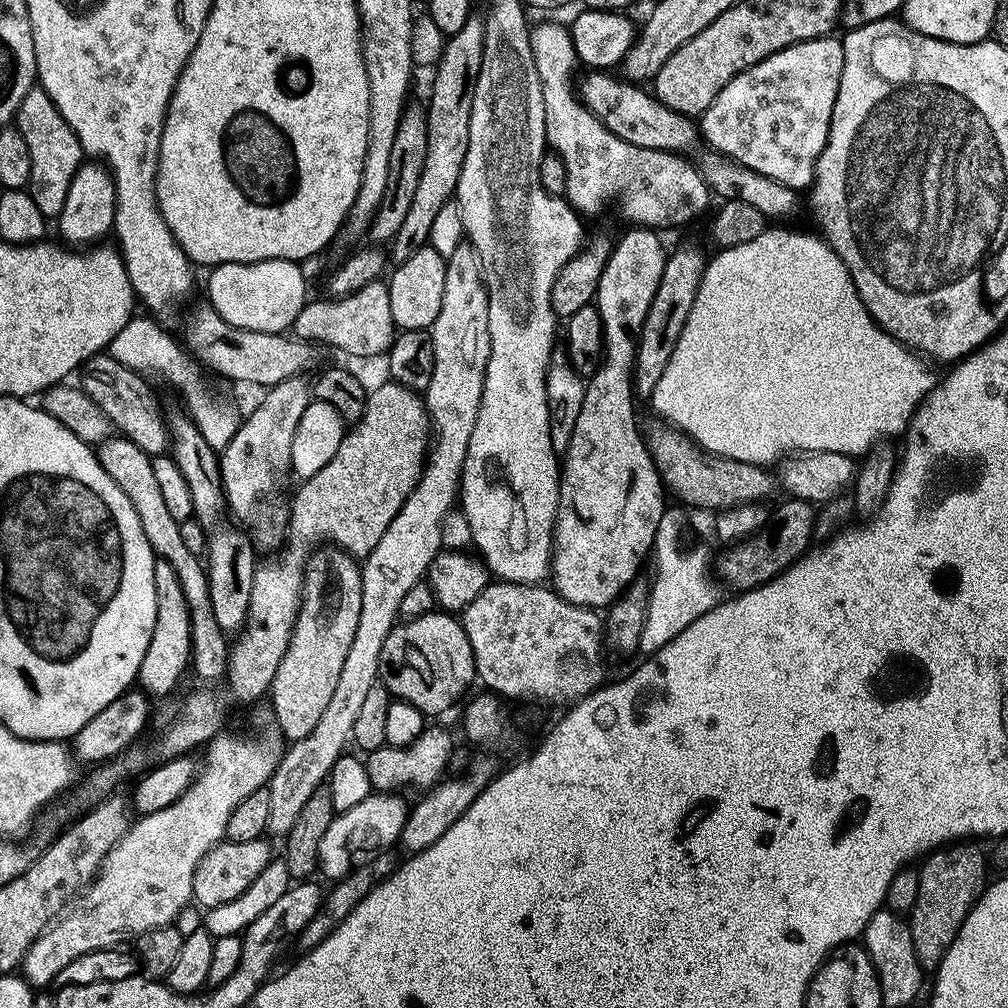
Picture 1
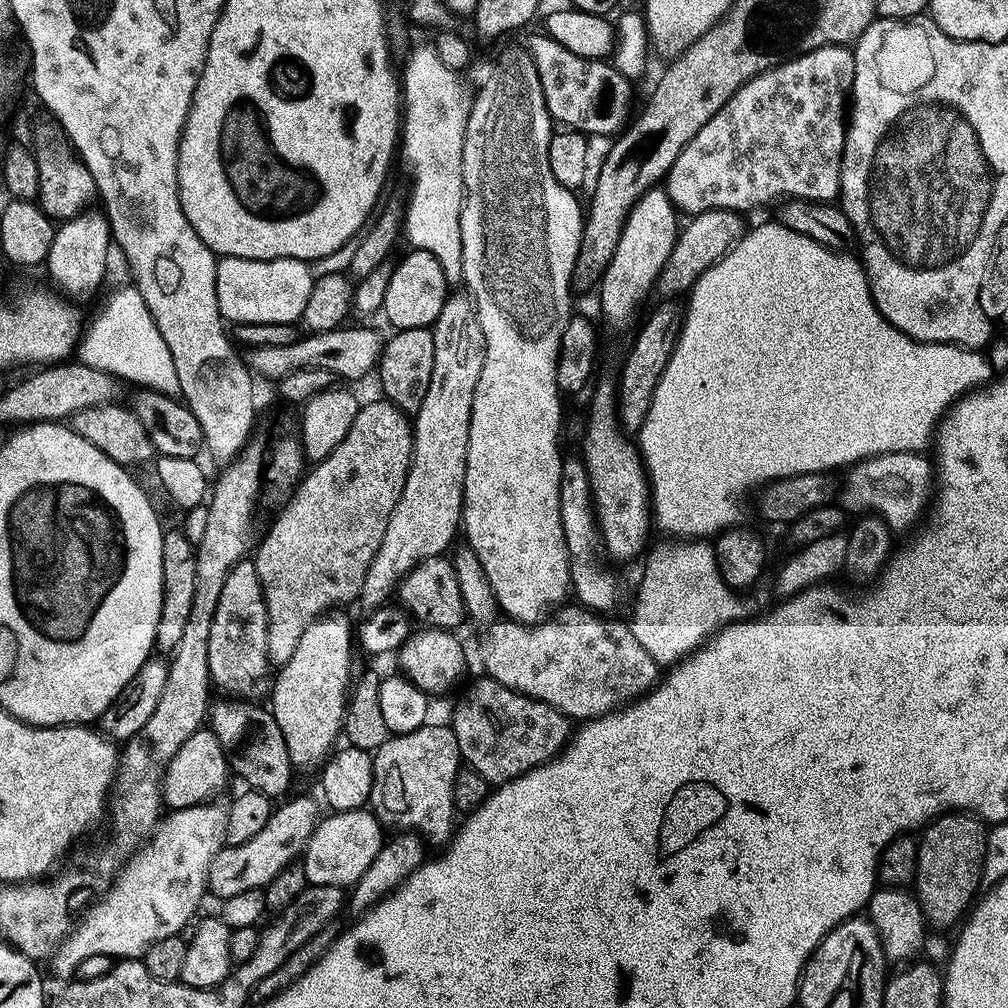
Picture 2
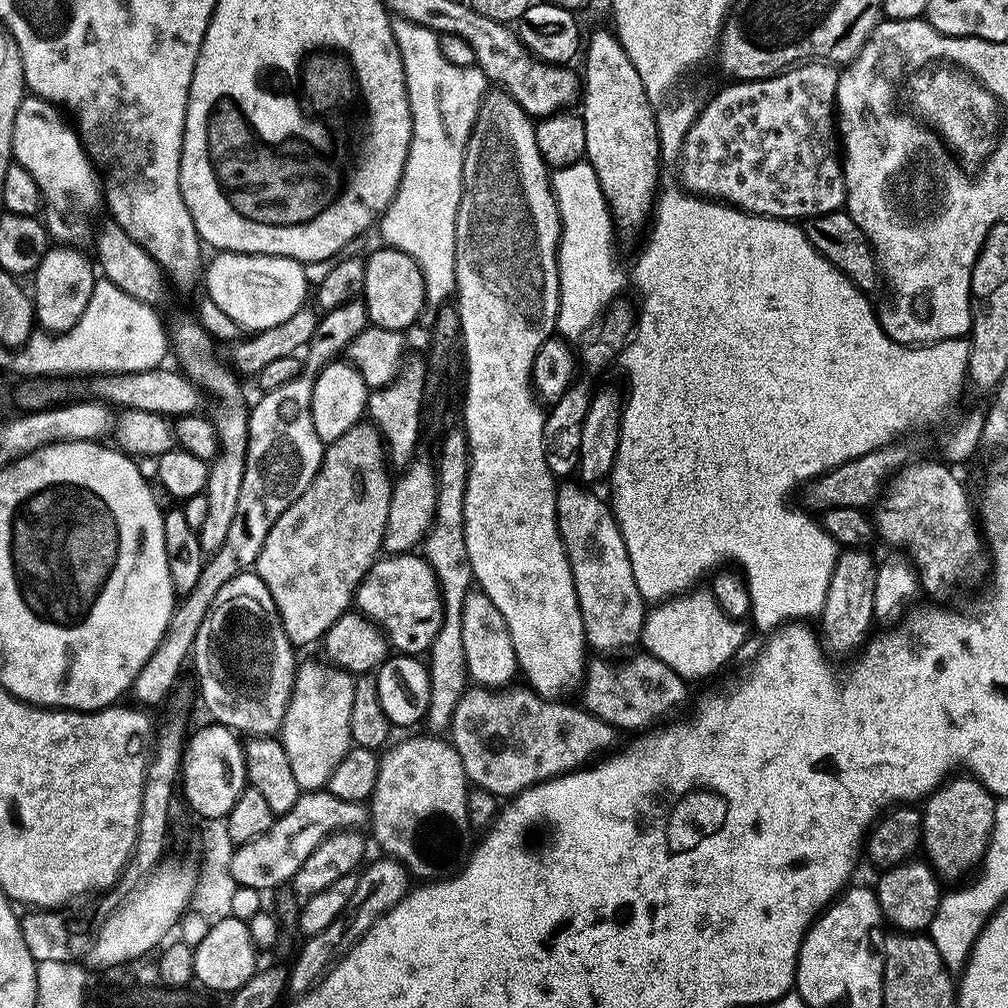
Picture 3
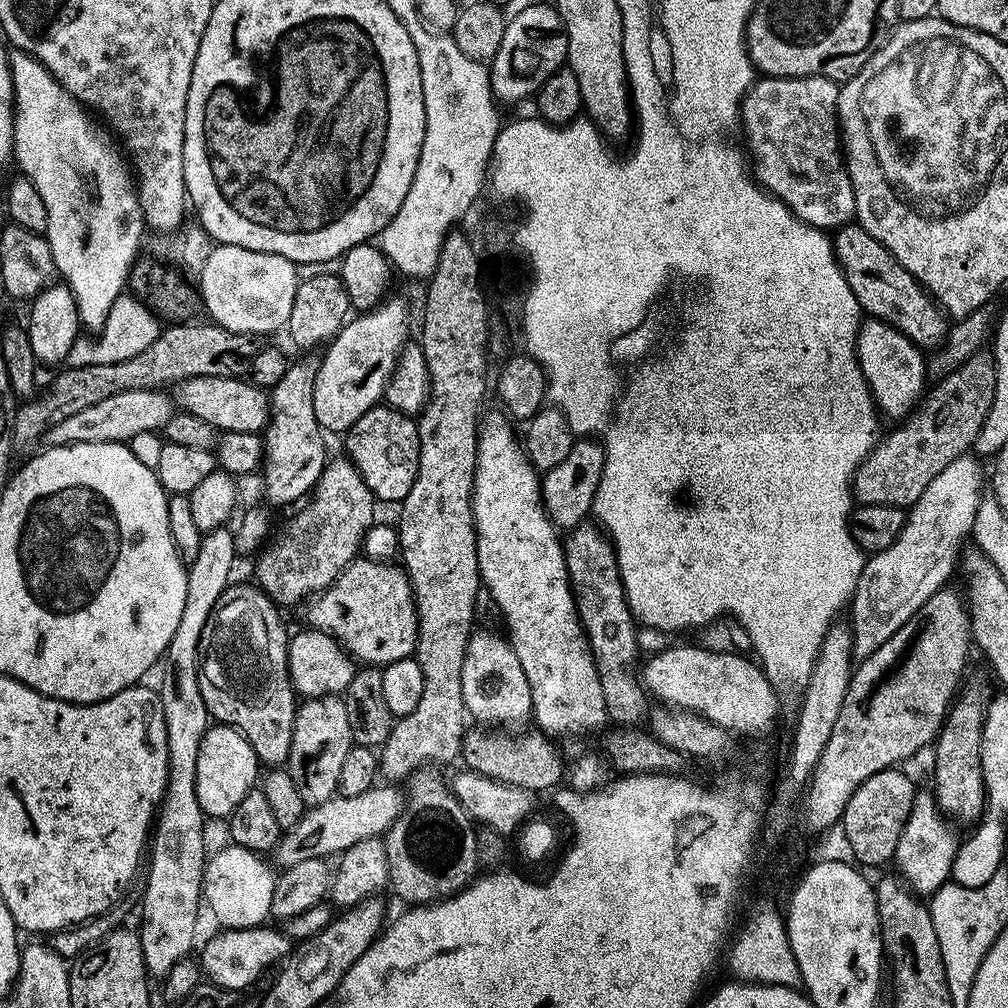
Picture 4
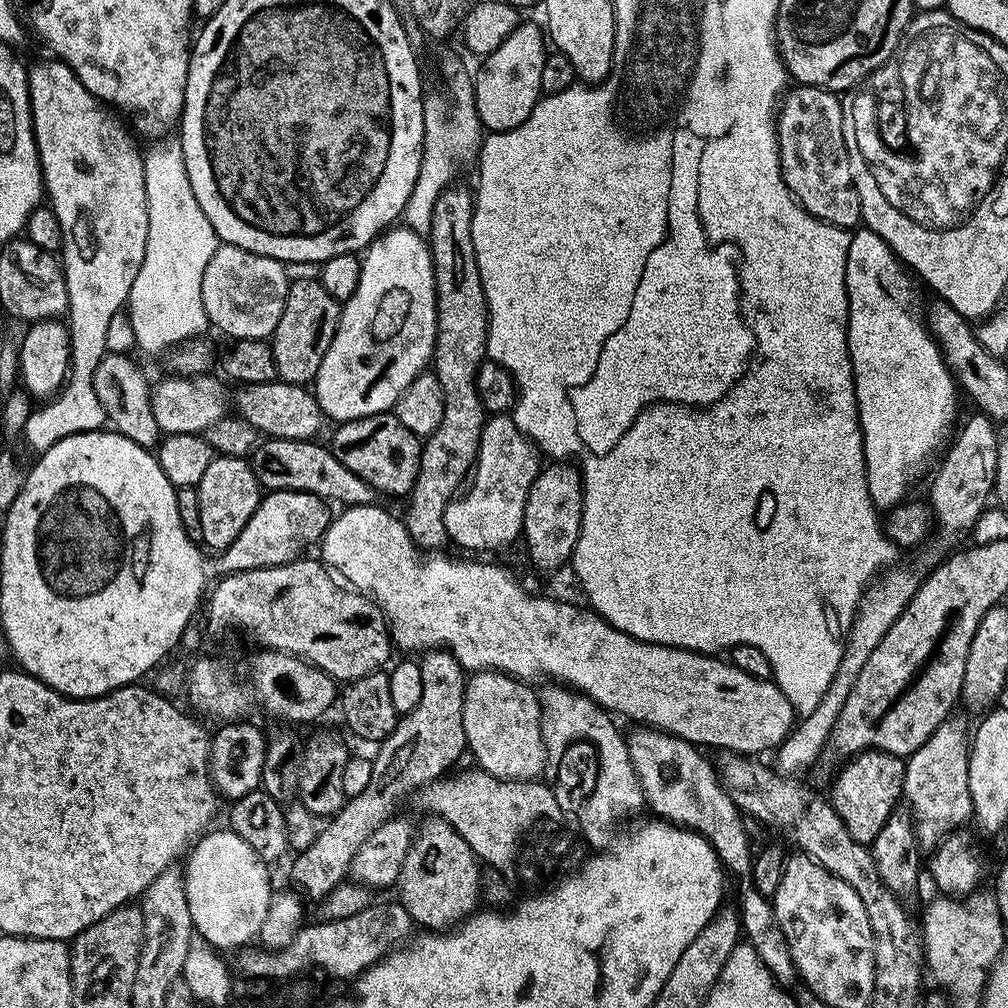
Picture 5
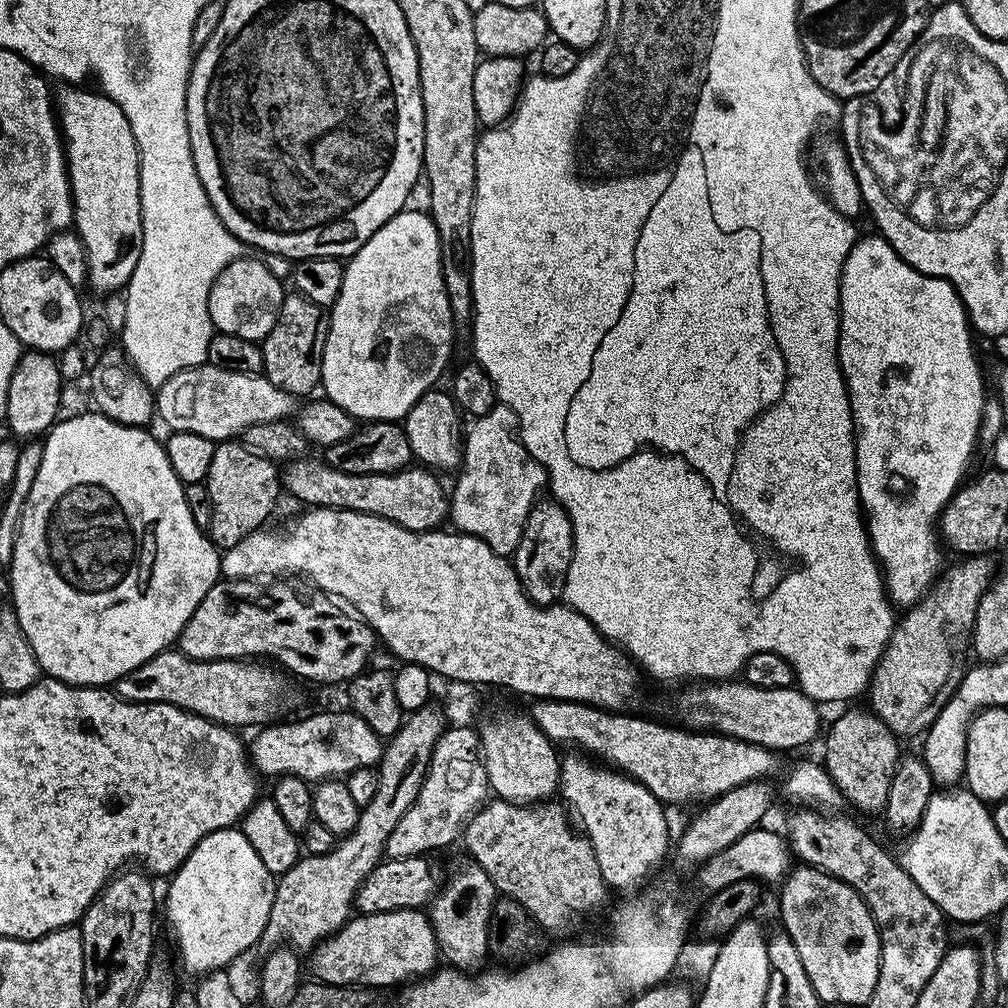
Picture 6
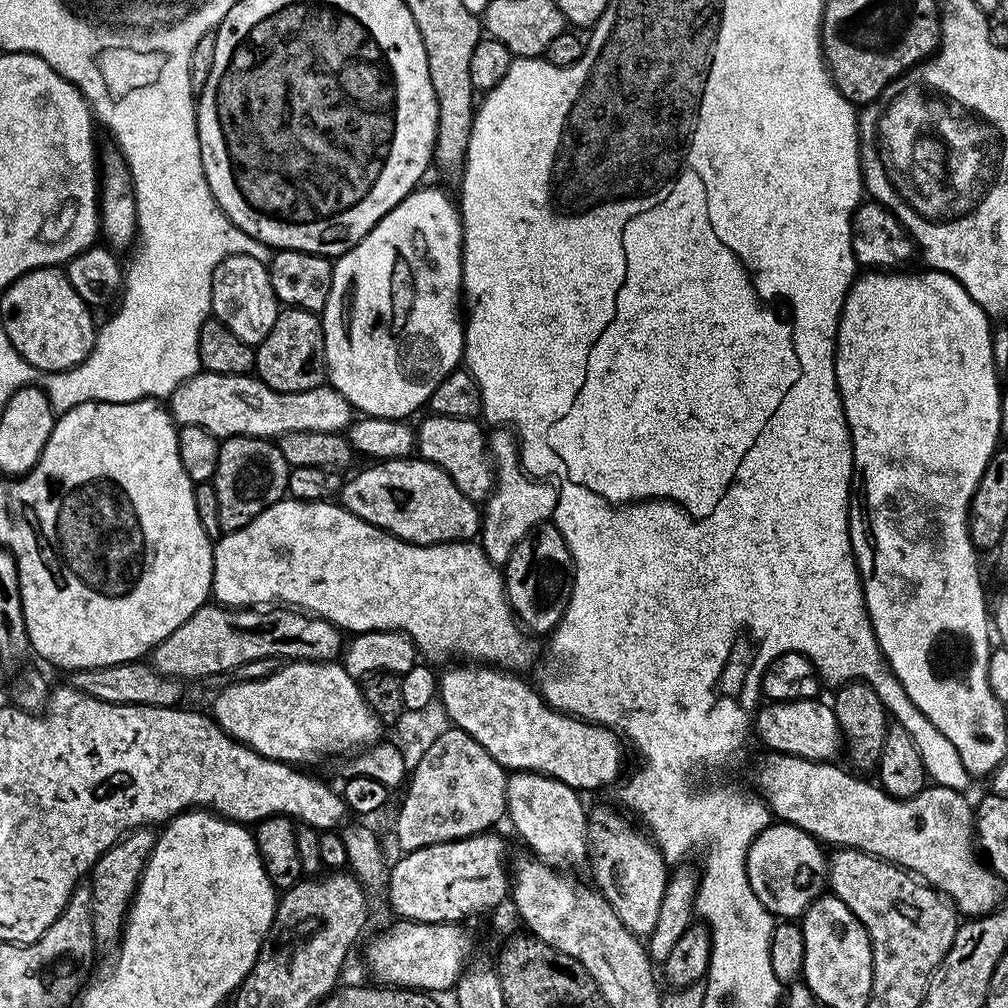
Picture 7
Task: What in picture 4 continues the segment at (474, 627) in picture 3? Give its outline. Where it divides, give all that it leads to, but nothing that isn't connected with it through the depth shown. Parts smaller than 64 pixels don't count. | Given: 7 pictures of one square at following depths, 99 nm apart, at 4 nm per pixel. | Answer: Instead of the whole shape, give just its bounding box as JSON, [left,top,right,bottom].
[462,630,532,730]

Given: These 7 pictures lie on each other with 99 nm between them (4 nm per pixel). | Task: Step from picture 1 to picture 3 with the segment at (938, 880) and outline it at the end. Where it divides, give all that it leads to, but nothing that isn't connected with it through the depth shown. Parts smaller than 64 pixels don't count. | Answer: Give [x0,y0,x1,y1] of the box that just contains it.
[920,775,997,881]

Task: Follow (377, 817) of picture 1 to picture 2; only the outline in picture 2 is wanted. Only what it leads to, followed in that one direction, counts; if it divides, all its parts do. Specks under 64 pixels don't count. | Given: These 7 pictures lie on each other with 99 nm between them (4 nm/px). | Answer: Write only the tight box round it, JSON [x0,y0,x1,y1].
[302,808,384,887]

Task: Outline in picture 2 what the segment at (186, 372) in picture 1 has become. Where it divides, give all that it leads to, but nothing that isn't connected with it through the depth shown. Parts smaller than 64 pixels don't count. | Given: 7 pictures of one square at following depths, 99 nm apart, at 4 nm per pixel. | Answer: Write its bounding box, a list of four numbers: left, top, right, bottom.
[78,286,180,396]

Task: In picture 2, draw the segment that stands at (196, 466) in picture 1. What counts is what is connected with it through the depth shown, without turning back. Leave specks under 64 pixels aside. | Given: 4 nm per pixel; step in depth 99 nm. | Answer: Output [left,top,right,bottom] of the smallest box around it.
[210,559,273,702]

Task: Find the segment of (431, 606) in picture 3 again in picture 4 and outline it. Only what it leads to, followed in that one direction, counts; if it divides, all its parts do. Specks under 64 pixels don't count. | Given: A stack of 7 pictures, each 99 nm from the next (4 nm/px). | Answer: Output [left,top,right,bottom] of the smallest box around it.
[307,558,420,666]

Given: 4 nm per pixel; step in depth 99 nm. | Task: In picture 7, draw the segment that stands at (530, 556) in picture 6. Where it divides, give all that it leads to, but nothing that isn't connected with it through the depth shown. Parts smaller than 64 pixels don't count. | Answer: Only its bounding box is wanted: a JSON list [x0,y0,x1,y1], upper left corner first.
[502,523,572,633]

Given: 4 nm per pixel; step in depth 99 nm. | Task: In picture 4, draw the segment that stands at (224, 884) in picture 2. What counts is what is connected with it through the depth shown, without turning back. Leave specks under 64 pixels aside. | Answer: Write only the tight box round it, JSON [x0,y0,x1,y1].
[274,786,406,869]

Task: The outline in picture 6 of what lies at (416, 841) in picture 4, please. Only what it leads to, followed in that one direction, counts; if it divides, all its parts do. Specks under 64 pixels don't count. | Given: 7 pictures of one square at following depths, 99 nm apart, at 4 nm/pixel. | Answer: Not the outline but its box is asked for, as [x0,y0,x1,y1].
[427,862,498,970]

